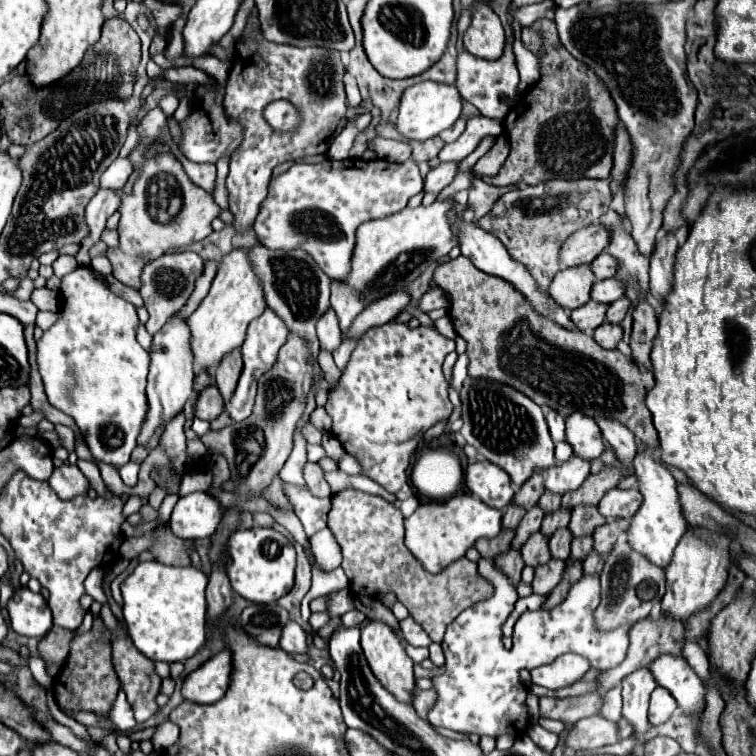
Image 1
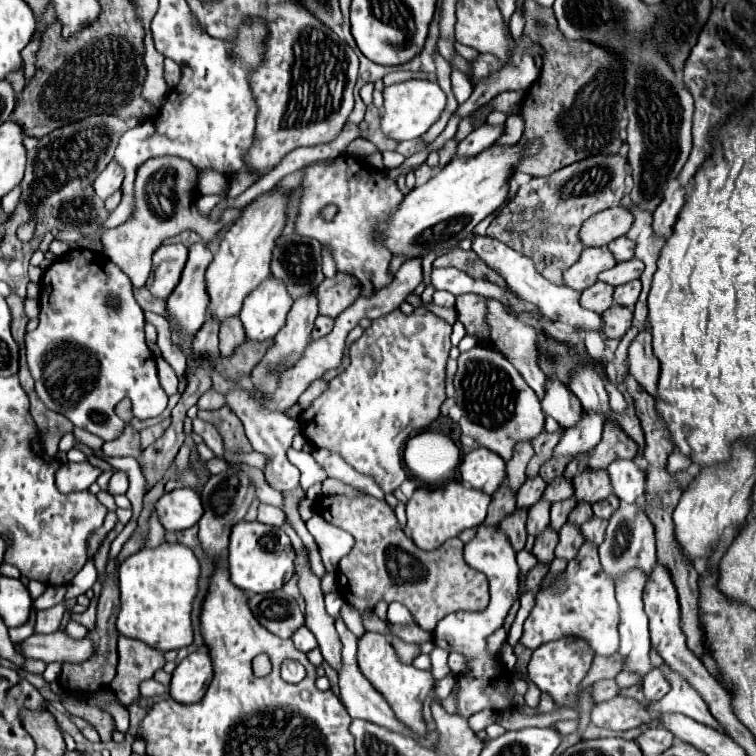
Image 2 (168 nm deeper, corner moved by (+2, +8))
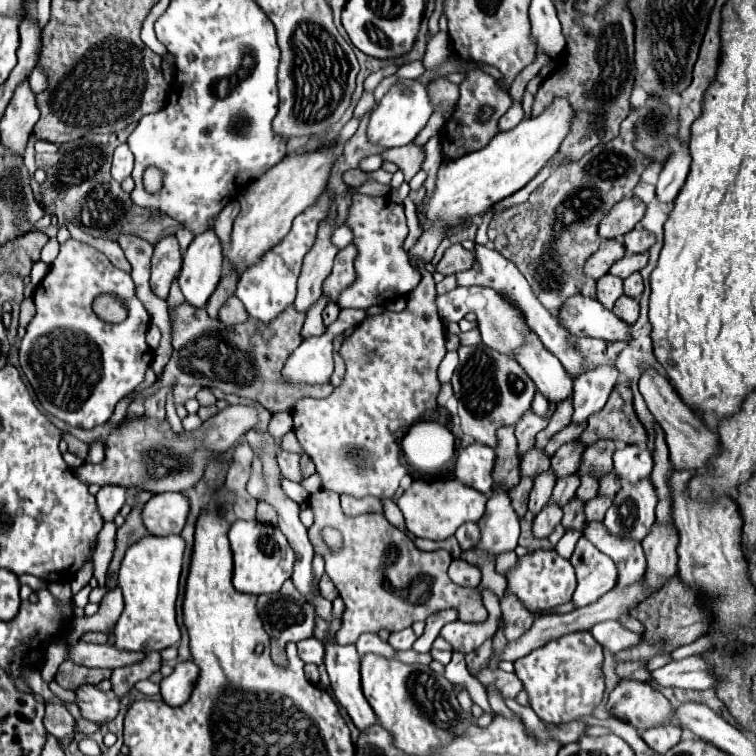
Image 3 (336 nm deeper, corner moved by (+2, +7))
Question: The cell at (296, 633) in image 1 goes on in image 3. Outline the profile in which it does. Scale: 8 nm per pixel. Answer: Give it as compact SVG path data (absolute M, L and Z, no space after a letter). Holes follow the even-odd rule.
M310 637L310 639L298 641L298 653L300 653L300 657L302 657L304 663L316 663L316 665L320 665L324 649L322 649L322 643L316 637Z

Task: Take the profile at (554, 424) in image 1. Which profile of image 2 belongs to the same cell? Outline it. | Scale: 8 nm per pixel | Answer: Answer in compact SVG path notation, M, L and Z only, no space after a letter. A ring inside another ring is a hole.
M488 298L486 300L486 308L488 308L488 314L486 314L486 324L490 328L490 342L494 344L494 348L498 352L502 352L506 356L506 360L522 374L522 378L526 380L526 384L538 394L538 398L544 398L544 372L540 370L538 366L538 334L532 326L528 326L526 322L518 320L516 316L512 316L502 302L498 300L492 300Z

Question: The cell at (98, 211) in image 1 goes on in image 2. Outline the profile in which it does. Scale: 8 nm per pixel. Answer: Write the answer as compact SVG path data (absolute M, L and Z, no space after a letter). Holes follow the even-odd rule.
M112 160L112 162L106 166L106 170L96 178L94 190L96 190L96 194L98 194L102 200L106 200L110 194L114 194L114 192L122 186L122 180L124 180L122 166Z

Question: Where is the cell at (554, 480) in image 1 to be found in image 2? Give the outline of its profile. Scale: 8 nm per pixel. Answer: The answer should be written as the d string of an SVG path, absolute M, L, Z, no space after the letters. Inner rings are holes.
M584 408L582 420L574 428L568 428L564 432L564 438L554 448L554 456L570 454L574 458L576 454L590 452L600 442L602 426L604 426L602 416L594 416L594 412L586 412L586 408Z

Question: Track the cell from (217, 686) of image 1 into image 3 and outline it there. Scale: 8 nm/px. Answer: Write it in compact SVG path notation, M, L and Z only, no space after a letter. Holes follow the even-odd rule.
M184 661L178 663L172 671L172 675L164 677L164 681L160 683L162 689L162 699L166 703L170 703L172 707L180 707L184 705L194 689L196 677L198 677L198 665L194 661Z

